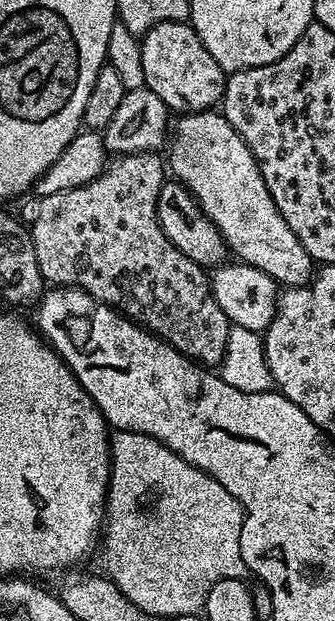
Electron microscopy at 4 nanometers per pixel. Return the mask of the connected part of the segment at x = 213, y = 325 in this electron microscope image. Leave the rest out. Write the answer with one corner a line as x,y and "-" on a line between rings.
158,152
124,154
115,159
96,180
68,192
56,192
47,198
37,199
38,211
34,214
34,226
29,227
29,233
43,279
58,288
88,292
96,300
133,318
139,326
157,338
163,338
168,345
200,366
221,367
232,324
212,296
207,271
184,256
184,252
164,236
158,219
160,188
168,181
168,166
163,155

